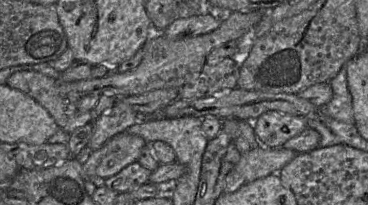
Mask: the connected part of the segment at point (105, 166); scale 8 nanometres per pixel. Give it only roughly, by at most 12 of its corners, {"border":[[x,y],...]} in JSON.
{"border":[[121,132],[82,163],[87,177],[107,179],[137,162],[147,144]]}

